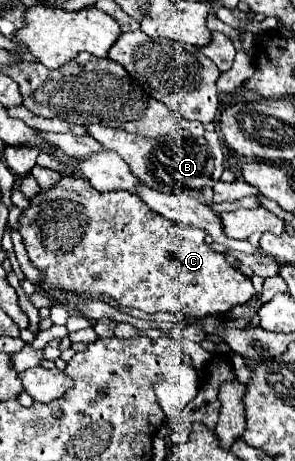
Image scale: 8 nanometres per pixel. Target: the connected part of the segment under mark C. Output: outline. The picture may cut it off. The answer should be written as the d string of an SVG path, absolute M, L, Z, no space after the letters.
M63 177L53 189L49 191L41 191L33 201L31 207L23 213L21 217L21 237L27 249L27 255L31 259L31 263L43 273L45 281L39 285L45 291L89 291L89 293L105 293L111 295L119 305L125 307L135 307L147 313L157 313L157 311L171 311L177 317L207 317L207 315L219 315L219 313L227 313L231 311L235 305L243 305L247 303L253 295L253 283L249 277L245 277L241 271L237 271L235 267L231 267L225 261L223 253L217 253L211 249L209 243L205 243L205 231L173 221L173 219L165 219L163 215L151 211L145 203L139 201L139 197L135 193L129 191L109 191L109 193L99 193L91 187L91 183L87 183L87 179L75 179L75 177Z

